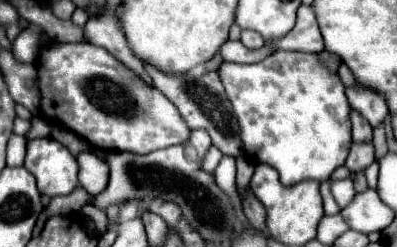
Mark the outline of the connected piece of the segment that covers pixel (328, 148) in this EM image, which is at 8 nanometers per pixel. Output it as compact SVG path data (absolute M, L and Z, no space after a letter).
M278 50L258 64L224 62L220 66L220 78L240 124L246 156L274 166L280 172L280 182L284 186L292 186L302 180L324 182L338 166L344 164L346 154L350 152L352 146L352 130L350 130L352 108L348 104L344 92L346 88L340 82L340 76L336 72L330 72L320 62L320 54Z

